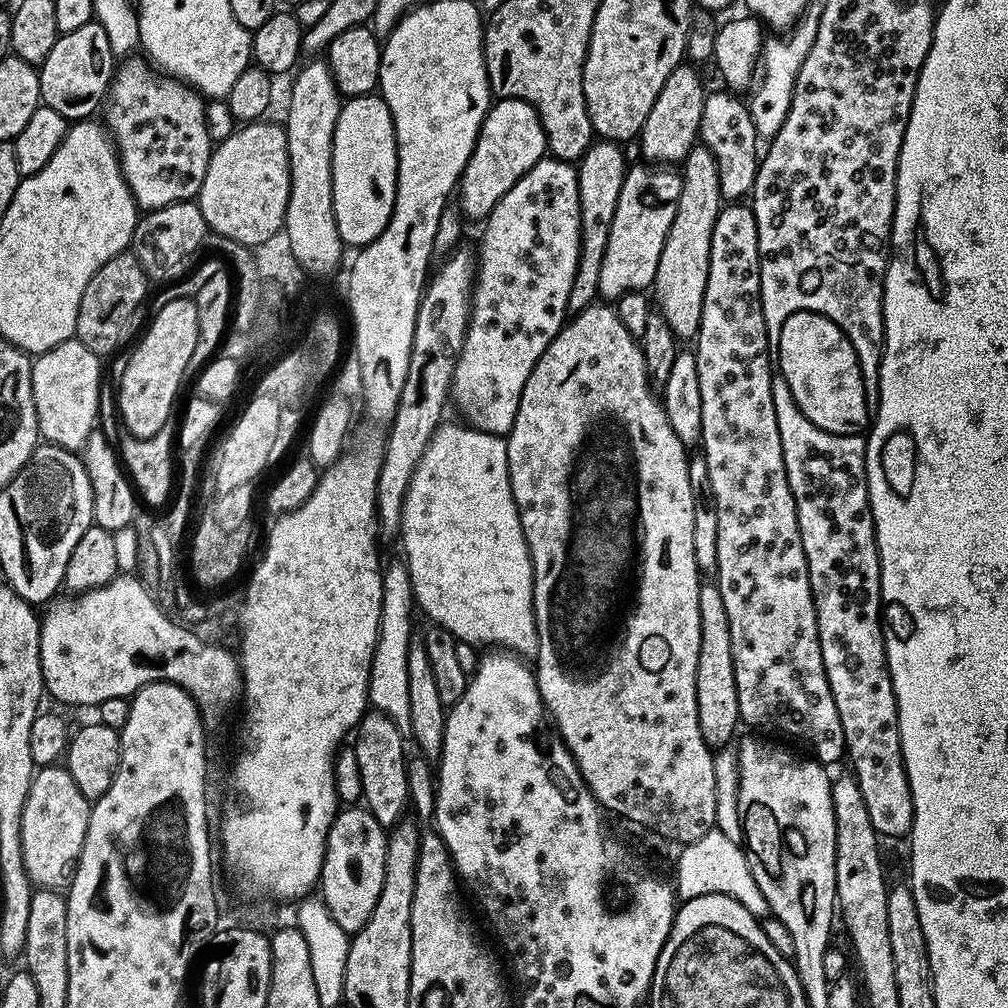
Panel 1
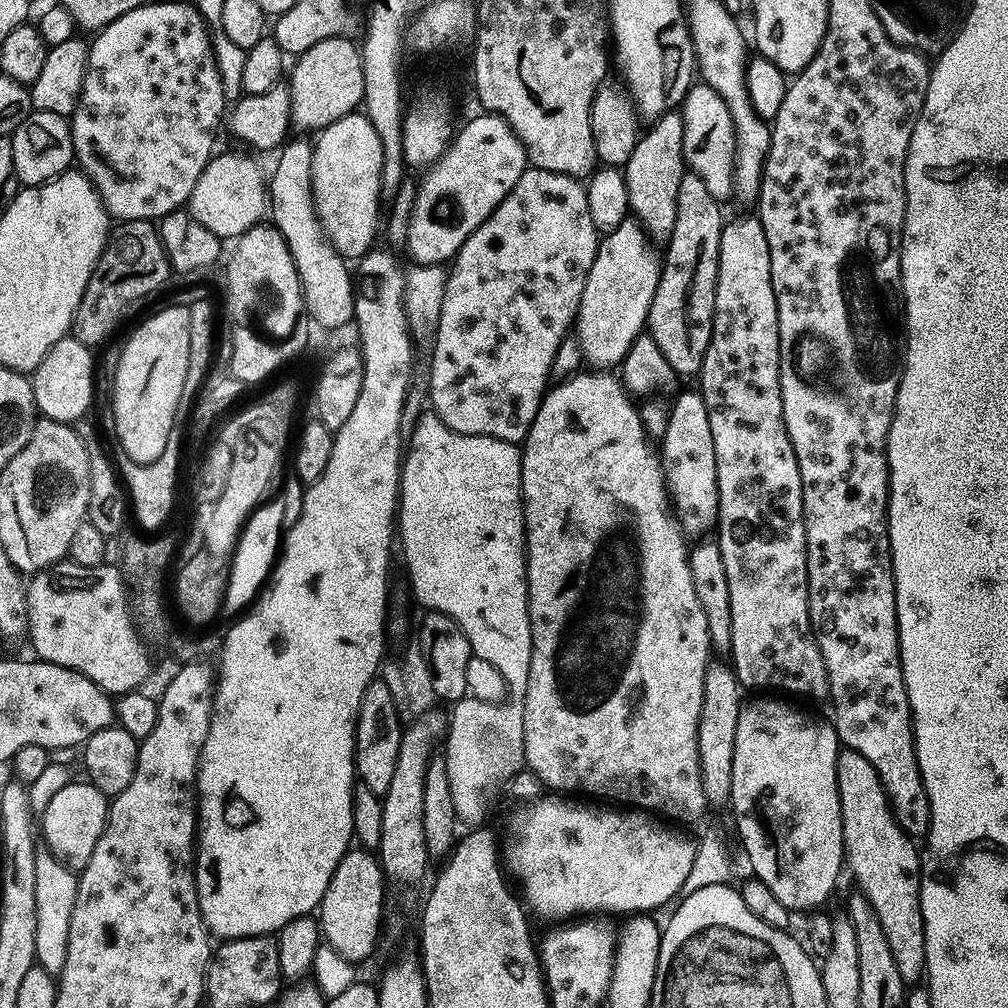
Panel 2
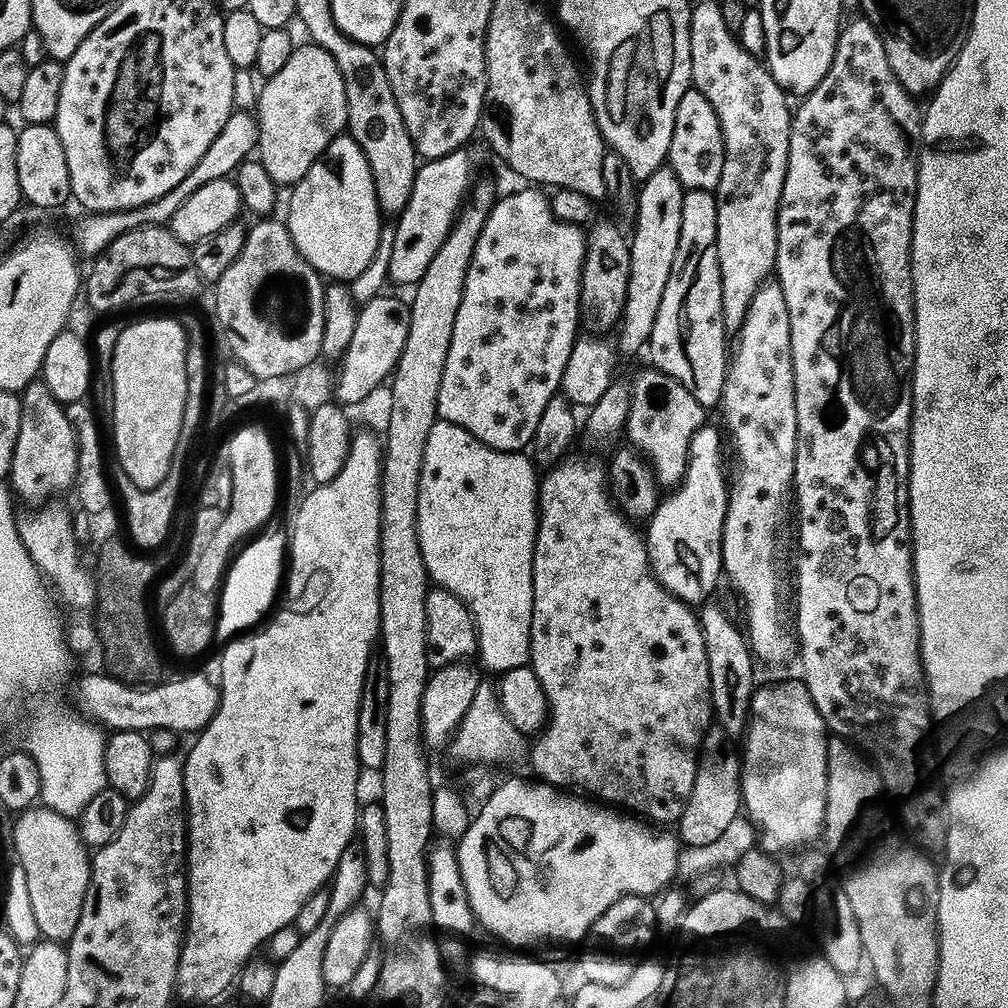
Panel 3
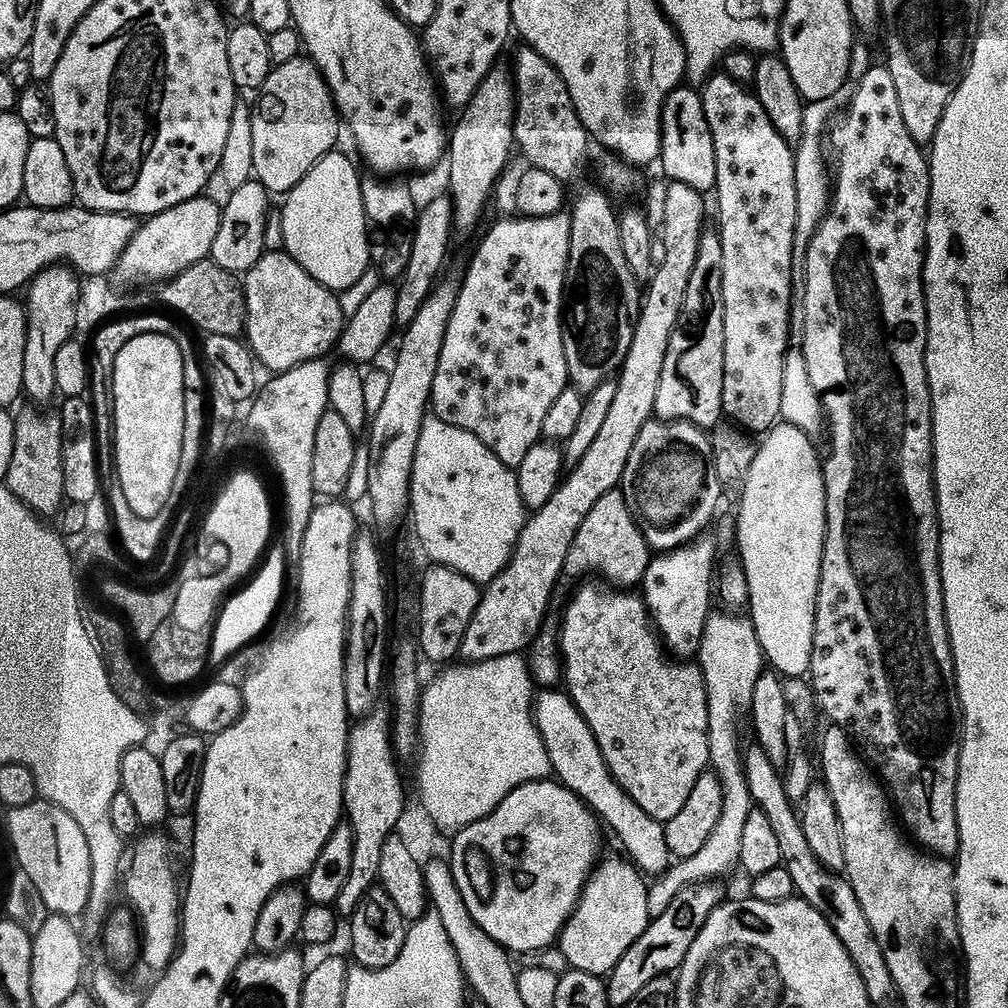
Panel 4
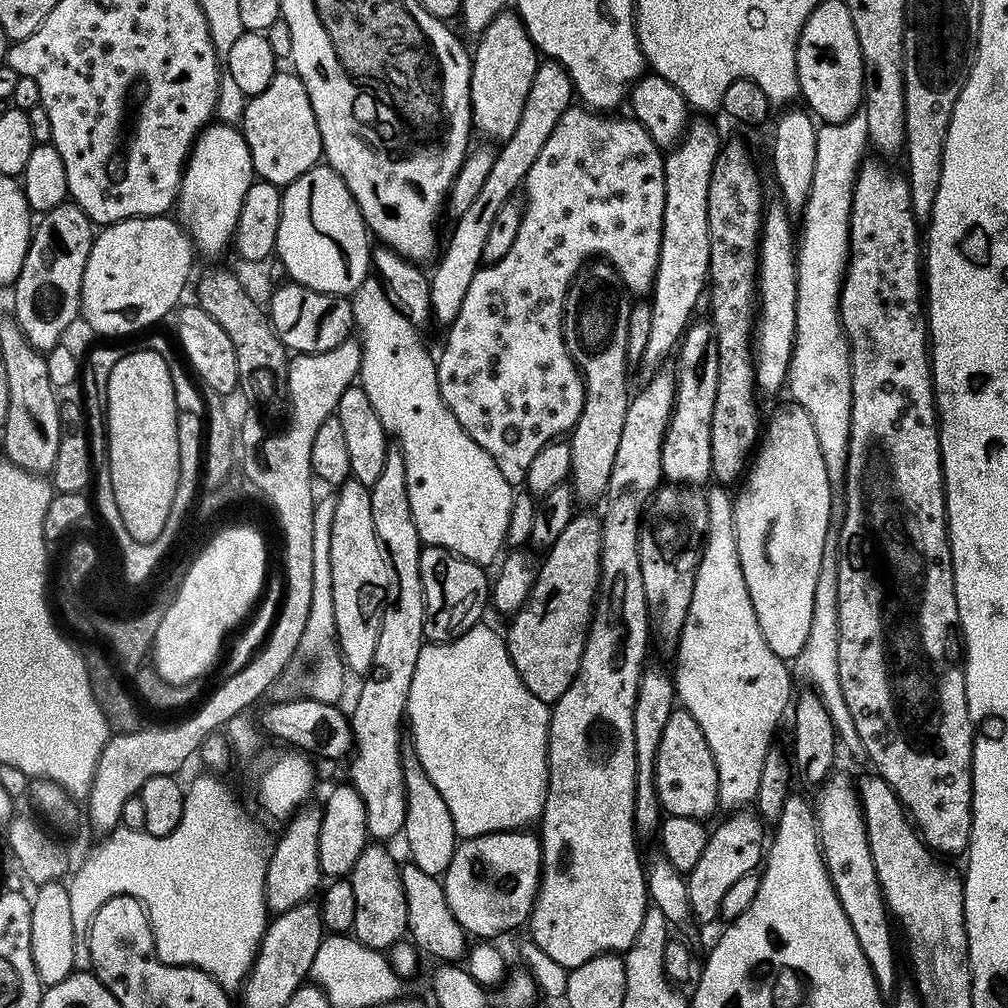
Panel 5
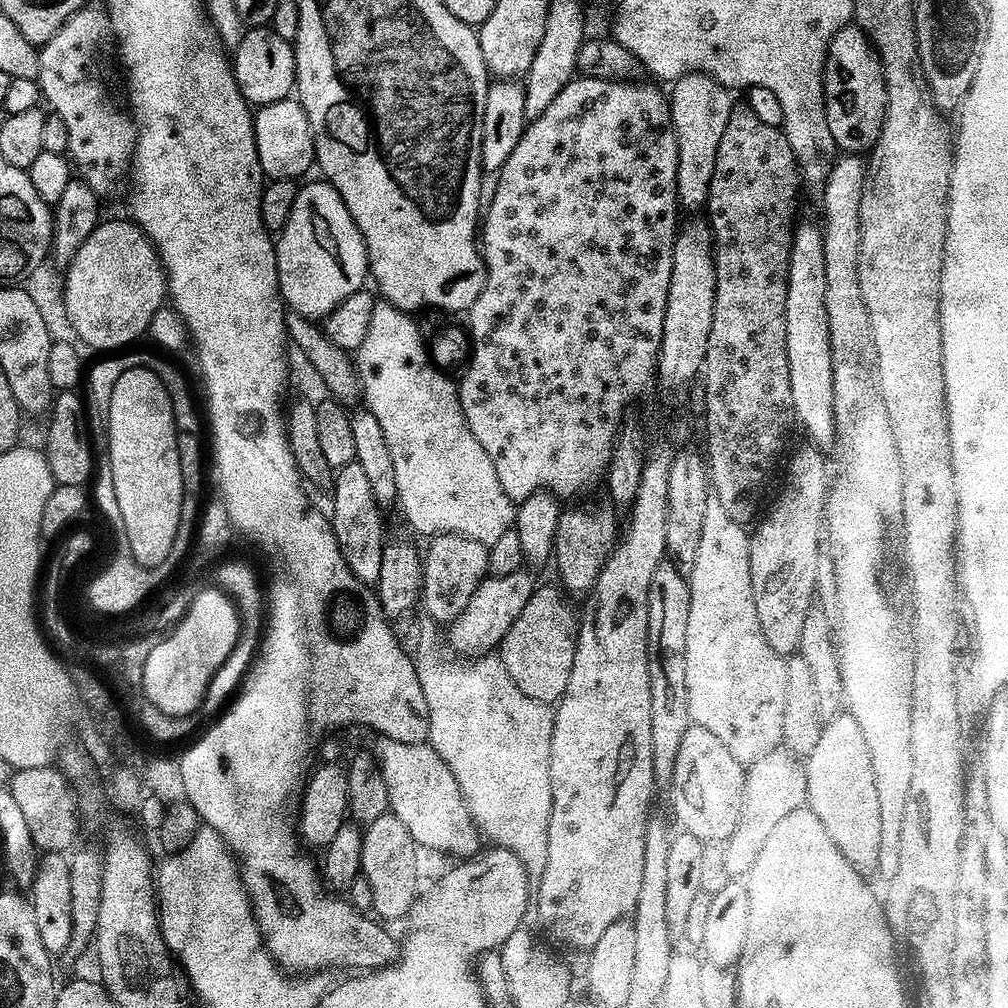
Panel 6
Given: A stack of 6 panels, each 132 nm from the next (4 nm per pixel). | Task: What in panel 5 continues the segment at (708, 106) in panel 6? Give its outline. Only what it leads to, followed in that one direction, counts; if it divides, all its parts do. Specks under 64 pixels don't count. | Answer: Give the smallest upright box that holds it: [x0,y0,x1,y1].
[643,118,722,370]

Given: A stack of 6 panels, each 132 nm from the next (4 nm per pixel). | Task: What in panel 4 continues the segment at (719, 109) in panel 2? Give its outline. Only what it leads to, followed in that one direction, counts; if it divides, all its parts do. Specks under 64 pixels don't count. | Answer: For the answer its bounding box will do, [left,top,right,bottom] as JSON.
[658,86,716,194]

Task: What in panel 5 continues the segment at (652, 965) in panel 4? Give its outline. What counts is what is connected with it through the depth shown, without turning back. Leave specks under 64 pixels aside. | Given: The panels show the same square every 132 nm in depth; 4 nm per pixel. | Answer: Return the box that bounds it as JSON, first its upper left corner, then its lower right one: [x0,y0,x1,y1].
[686,810,766,922]

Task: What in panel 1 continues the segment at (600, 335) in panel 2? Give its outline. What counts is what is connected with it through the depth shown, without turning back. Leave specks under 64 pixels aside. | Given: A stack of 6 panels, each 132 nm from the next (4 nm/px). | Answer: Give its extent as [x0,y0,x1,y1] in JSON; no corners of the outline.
[601,162,681,298]

